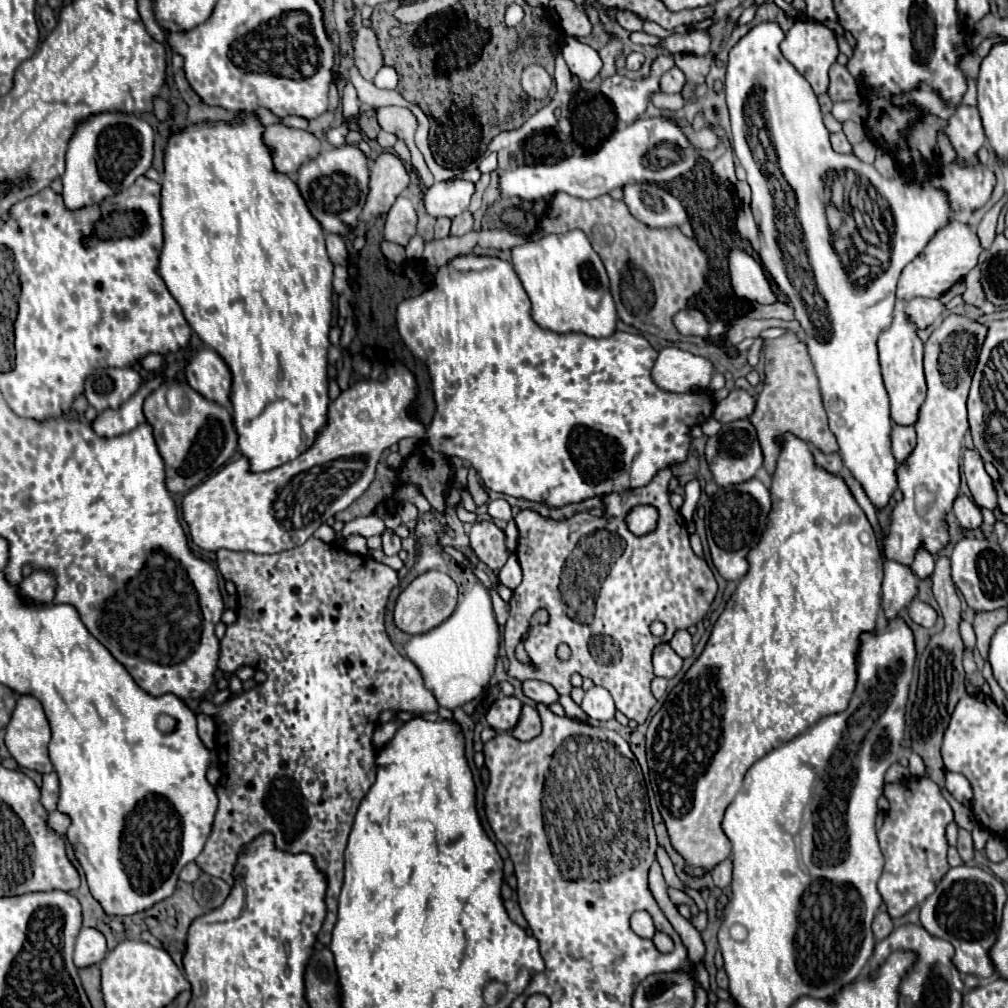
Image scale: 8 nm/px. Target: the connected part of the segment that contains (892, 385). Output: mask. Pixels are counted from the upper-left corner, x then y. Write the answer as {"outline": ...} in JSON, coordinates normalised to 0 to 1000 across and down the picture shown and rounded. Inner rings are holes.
{"outline":[[[890,298],[886,319],[882,327],[878,327],[872,333],[872,357],[874,357],[874,369],[876,379],[880,385],[880,391],[884,395],[884,417],[892,423],[908,423],[912,405],[918,397],[918,373],[916,373],[916,339],[912,337],[908,323],[898,315],[898,300]]]}

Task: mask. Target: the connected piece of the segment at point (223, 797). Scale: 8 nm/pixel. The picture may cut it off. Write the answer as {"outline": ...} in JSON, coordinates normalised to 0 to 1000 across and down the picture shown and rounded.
{"outline":[[[307,534],[303,540],[285,546],[285,548],[277,548],[277,550],[251,550],[251,548],[231,548],[231,546],[215,546],[215,560],[217,560],[217,567],[221,569],[221,573],[229,575],[235,581],[235,589],[237,589],[237,607],[235,607],[235,617],[225,621],[223,631],[219,633],[219,649],[217,649],[217,663],[221,667],[233,667],[239,661],[249,661],[253,665],[261,665],[265,669],[265,677],[255,679],[251,685],[237,688],[235,692],[225,694],[221,700],[213,700],[209,696],[199,696],[197,706],[211,710],[213,718],[215,718],[215,750],[217,750],[217,764],[219,764],[219,774],[213,780],[215,792],[217,792],[217,802],[213,808],[213,815],[211,815],[211,825],[205,831],[205,837],[201,841],[201,845],[193,851],[193,857],[215,871],[221,871],[223,875],[231,877],[231,859],[235,855],[235,847],[239,845],[239,841],[249,835],[253,829],[261,827],[261,825],[269,825],[273,827],[273,837],[279,843],[287,843],[291,847],[295,845],[305,845],[313,851],[316,863],[320,863],[324,867],[324,909],[320,915],[320,921],[316,925],[316,935],[318,937],[326,937],[328,935],[328,925],[334,913],[334,887],[338,885],[338,877],[340,877],[340,843],[344,839],[344,829],[346,823],[350,819],[352,813],[352,806],[356,796],[362,792],[362,788],[366,786],[370,774],[372,774],[372,740],[368,736],[368,728],[374,722],[376,716],[376,708],[380,704],[400,704],[400,706],[434,706],[434,694],[432,690],[422,683],[420,673],[416,663],[402,651],[398,651],[392,641],[388,639],[384,627],[382,627],[382,601],[384,601],[384,593],[386,587],[396,579],[394,567],[382,560],[376,560],[374,556],[356,550],[346,550],[342,544],[338,542],[328,542],[322,540],[314,534]]]}

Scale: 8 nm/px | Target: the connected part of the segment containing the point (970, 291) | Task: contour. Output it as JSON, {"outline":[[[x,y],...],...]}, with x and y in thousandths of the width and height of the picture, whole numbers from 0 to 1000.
{"outline":[[[967,264],[967,266],[957,274],[959,288],[957,288],[957,292],[955,292],[955,298],[957,298],[959,302],[967,302],[967,304],[979,306],[979,298],[977,298],[977,292],[975,292],[975,286],[973,286],[973,280],[971,280],[971,274],[973,274],[971,264]]]}

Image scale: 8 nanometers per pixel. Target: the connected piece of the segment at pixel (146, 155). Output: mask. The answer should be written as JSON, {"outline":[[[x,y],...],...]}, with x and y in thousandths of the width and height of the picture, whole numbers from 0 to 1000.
{"outline":[[[126,111],[90,113],[76,123],[72,135],[68,137],[61,194],[68,206],[96,202],[106,194],[114,194],[126,188],[138,175],[142,175],[150,167],[150,159],[152,159],[152,127],[138,113],[126,113]]]}

